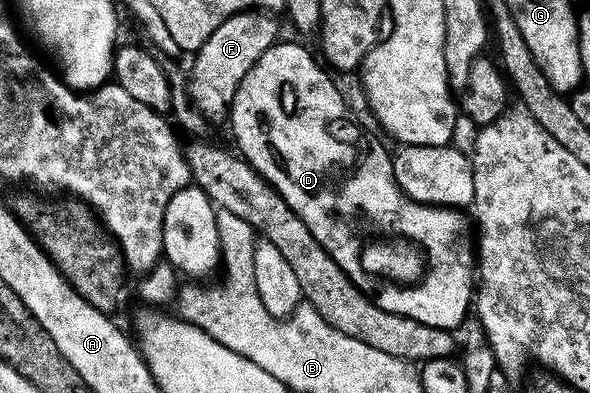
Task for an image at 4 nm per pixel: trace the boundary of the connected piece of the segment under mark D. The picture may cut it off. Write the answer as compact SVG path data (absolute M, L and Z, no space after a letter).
M276 42L269 50L265 50L265 54L261 54L259 61L254 64L253 70L249 70L249 74L245 74L245 78L239 83L239 89L231 103L229 113L231 132L235 135L236 142L239 143L238 155L275 188L277 194L292 208L293 213L301 218L302 222L305 222L309 233L313 234L313 238L328 252L333 262L381 310L415 319L419 323L424 323L425 326L450 330L460 327L468 319L469 309L473 304L473 228L469 220L469 225L467 225L467 220L463 217L464 213L458 208L441 208L430 204L419 204L408 198L395 180L392 153L390 151L387 153L386 146L377 137L370 136L355 121L355 116L347 109L347 104L343 101L338 86L331 81L330 74L332 75L332 73L318 59L315 61L311 57L311 52L305 45L283 43Z

